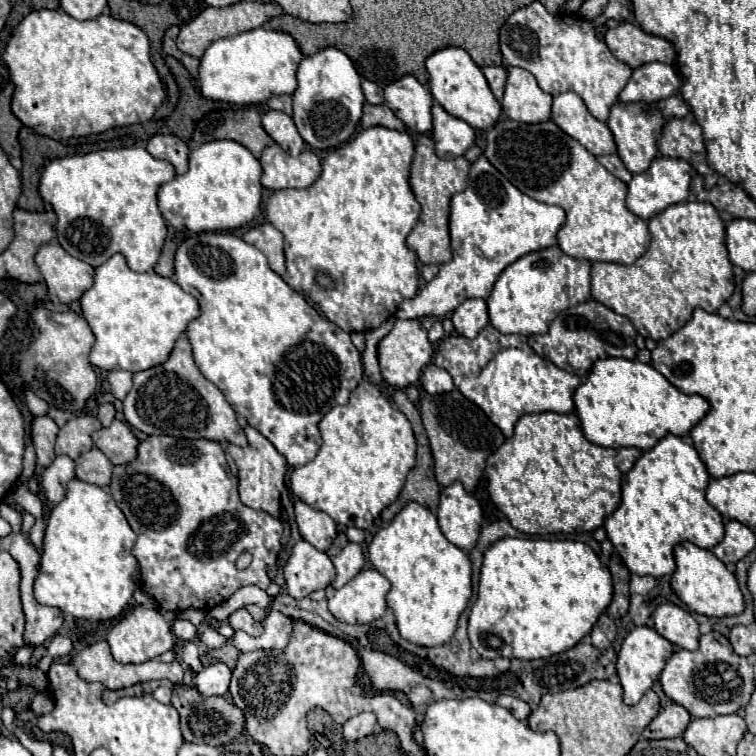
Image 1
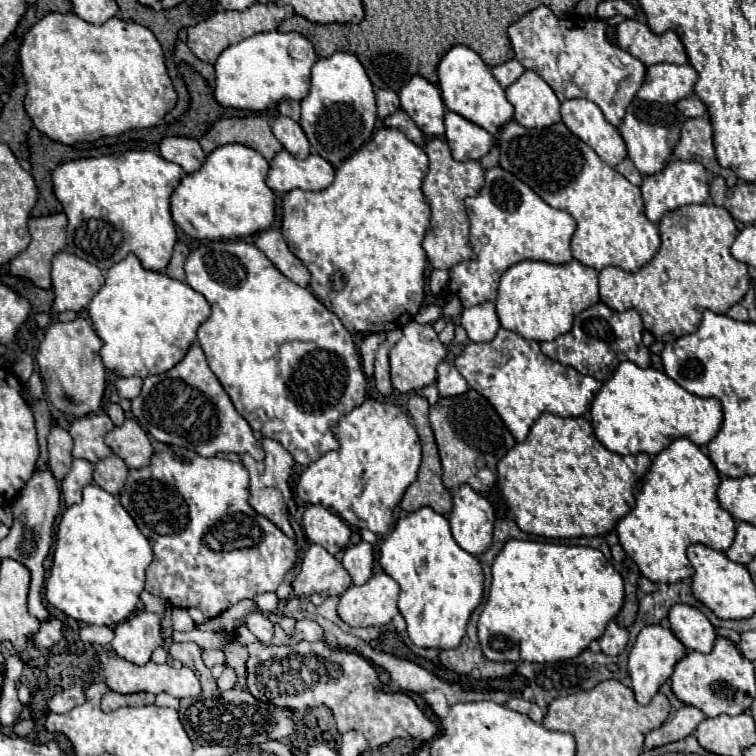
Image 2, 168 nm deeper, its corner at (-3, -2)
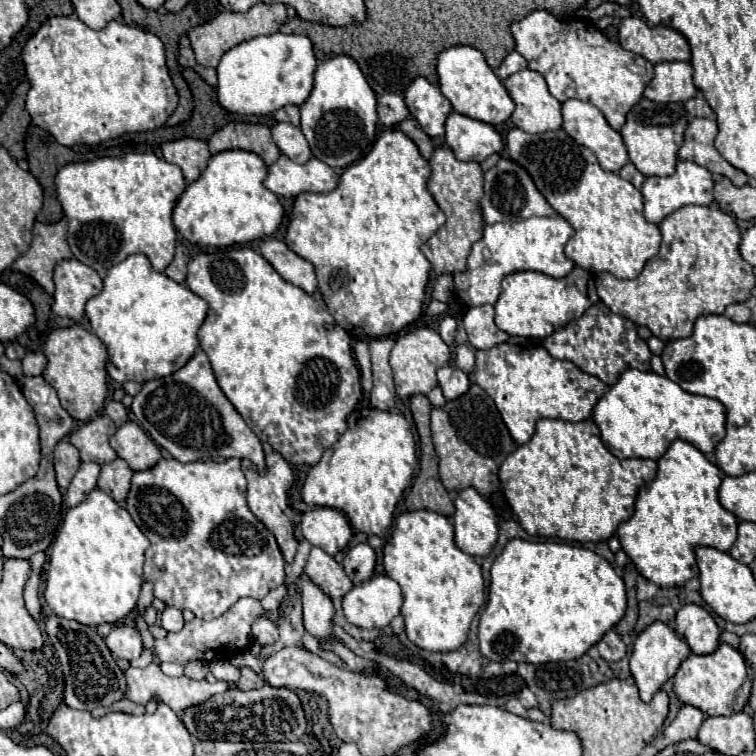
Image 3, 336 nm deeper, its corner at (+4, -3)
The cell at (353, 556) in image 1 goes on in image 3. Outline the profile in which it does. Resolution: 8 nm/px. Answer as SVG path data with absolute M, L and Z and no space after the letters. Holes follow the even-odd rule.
M367 543L351 547L343 559L343 569L353 583L367 581L375 569L375 551Z

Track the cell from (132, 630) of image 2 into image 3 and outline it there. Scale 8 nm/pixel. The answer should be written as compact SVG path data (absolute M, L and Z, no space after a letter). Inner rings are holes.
M119 625L115 627L107 637L105 637L107 647L111 649L113 657L117 659L125 659L125 661L133 661L139 659L141 651L143 651L143 641L141 641L141 633L131 627L131 625Z

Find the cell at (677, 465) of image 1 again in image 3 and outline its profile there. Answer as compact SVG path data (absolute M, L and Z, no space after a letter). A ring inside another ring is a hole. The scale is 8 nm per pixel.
M681 439L673 441L671 447L665 451L665 455L659 457L655 479L639 489L635 499L635 513L617 529L617 537L621 541L623 551L647 581L659 587L673 587L673 585L683 585L685 581L697 577L699 571L695 565L695 557L685 555L687 547L689 551L693 551L693 547L697 545L715 547L719 551L731 549L731 545L737 539L737 519L733 513L721 507L717 499L719 485L721 485L721 477L717 465L713 465L697 447L693 447L687 441Z

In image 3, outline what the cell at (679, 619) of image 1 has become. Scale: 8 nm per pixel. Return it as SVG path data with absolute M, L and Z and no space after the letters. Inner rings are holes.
M683 605L675 615L675 631L685 639L689 649L697 655L713 653L719 645L721 629L711 613L699 605Z

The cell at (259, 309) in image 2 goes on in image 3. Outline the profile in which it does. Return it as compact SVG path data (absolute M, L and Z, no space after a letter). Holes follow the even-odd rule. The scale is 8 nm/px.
M233 247L233 249L219 249L217 253L199 253L197 257L193 257L189 261L187 267L187 287L197 293L201 299L207 301L209 311L207 311L207 319L203 321L197 339L201 349L209 355L213 373L217 375L217 383L221 387L221 391L225 391L225 397L233 403L233 407L237 407L237 413L245 419L245 423L249 423L249 427L253 427L253 433L261 439L267 441L275 451L279 451L291 465L315 465L323 451L333 447L335 441L339 441L339 437L345 433L347 429L347 415L355 409L357 401L361 399L361 375L359 375L359 367L355 363L353 351L351 351L351 337L347 331L343 331L337 321L319 307L319 303L307 295L303 289L287 283L273 267L267 259L263 259L259 253L255 253L249 247Z

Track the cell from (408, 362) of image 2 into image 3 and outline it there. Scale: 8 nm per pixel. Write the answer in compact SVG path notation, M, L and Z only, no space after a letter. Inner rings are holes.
M419 327L413 331L407 331L397 337L395 347L389 357L389 365L393 369L393 381L395 381L395 393L399 397L411 397L417 393L429 393L437 385L435 371L451 361L451 351L445 345L445 341L439 337L437 331Z

